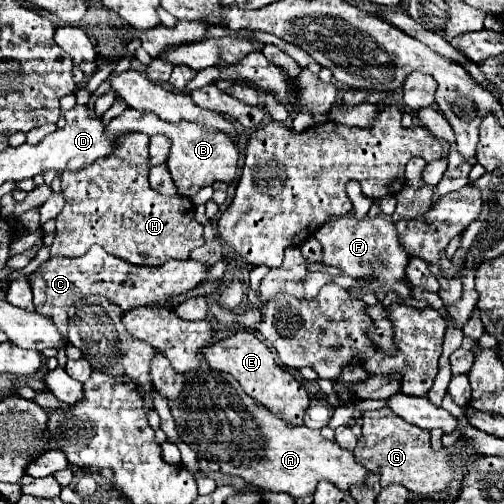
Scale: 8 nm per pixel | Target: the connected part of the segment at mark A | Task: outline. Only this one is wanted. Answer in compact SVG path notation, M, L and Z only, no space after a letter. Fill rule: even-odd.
M199 368L195 372L187 374L187 382L183 388L183 398L169 400L169 410L175 418L177 432L181 440L201 458L213 460L221 466L223 474L241 476L247 484L257 486L261 490L271 492L285 492L293 498L313 494L315 486L321 480L333 482L341 490L349 490L351 484L363 484L367 470L357 464L353 452L345 452L339 448L337 442L325 440L319 430L311 430L307 426L291 426L283 418L279 418L275 412L265 408L259 402L253 402L251 396L247 396L237 380L225 372L217 372L211 368Z

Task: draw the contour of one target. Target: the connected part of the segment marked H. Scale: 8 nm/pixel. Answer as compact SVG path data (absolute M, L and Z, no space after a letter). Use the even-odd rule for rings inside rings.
M133 132L125 136L125 144L113 152L113 156L101 158L91 166L79 172L63 172L63 188L67 202L63 212L57 216L57 236L51 244L53 256L81 256L93 244L101 244L109 254L135 264L135 266L161 266L167 260L187 260L191 250L205 244L203 226L193 216L193 202L185 196L163 196L155 192L149 182L149 136L141 132Z

